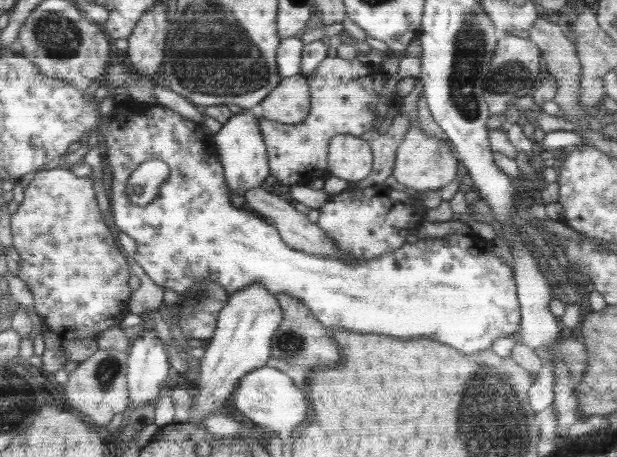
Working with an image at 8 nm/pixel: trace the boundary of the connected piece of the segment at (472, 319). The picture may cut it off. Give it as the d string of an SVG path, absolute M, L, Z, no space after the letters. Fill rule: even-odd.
M122 97L117 101L109 117L103 118L99 126L101 126L101 128L95 128L98 134L97 139L102 146L102 154L107 156L107 160L109 160L109 164L111 165L111 172L113 172L113 184L111 194L109 194L112 205L111 222L114 224L117 231L125 232L125 234L135 239L136 251L131 256L157 286L163 287L164 289L170 288L179 294L187 294L200 280L210 280L211 282L220 284L226 290L226 293L231 296L235 295L237 291L251 286L253 283L259 283L274 295L277 293L285 293L297 297L311 310L313 316L316 316L317 320L320 320L320 323L324 324L327 328L346 328L347 330L358 333L377 332L377 334L387 334L387 336L395 336L395 338L419 338L419 336L429 336L431 340L437 338L437 342L449 344L449 346L457 348L457 350L461 350L461 352L465 352L465 354L473 354L473 352L477 352L477 350L491 348L491 342L495 342L495 340L503 337L507 338L520 328L520 303L519 292L517 292L516 288L515 272L495 255L493 241L485 240L473 232L465 234L452 233L445 237L435 238L427 236L426 238L419 238L415 243L404 244L403 247L398 248L388 255L369 260L359 260L353 263L347 263L327 256L319 256L316 253L301 252L300 249L295 249L291 245L285 244L283 237L280 235L280 231L273 228L271 223L267 224L265 218L261 215L253 214L253 210L248 210L247 208L241 210L241 207L235 208L235 206L231 206L231 200L229 200L230 190L227 190L228 183L225 178L223 178L224 168L221 168L222 162L219 162L219 156L215 154L215 144L213 144L213 140L211 140L207 134L203 134L203 130L199 130L199 126L197 126L195 122L191 122L191 119L181 116L180 113L173 112L173 109L163 107L159 104L152 106L139 103L128 97ZM151 159L164 160L170 166L170 175L161 185L159 194L155 197L155 200L147 206L139 206L131 202L126 195L126 184L133 170L146 160Z

